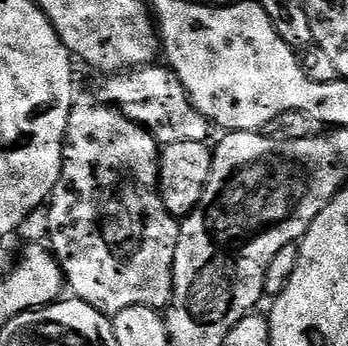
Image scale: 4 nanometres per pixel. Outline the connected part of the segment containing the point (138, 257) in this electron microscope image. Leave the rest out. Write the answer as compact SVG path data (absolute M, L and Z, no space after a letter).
M79 96L70 109L68 127L65 129L65 139L62 147L62 165L60 177L53 193L50 194L48 208L48 245L57 262L62 266L62 276L75 298L91 305L96 311L113 315L124 311L128 307L148 307L159 311L165 310L170 303L170 296L174 290L174 256L176 255L176 243L180 221L177 217L171 217L170 212L164 207L162 195L158 191L158 159L160 146L154 137L146 129L132 123L126 116L120 114L117 109L103 105L95 98Z

